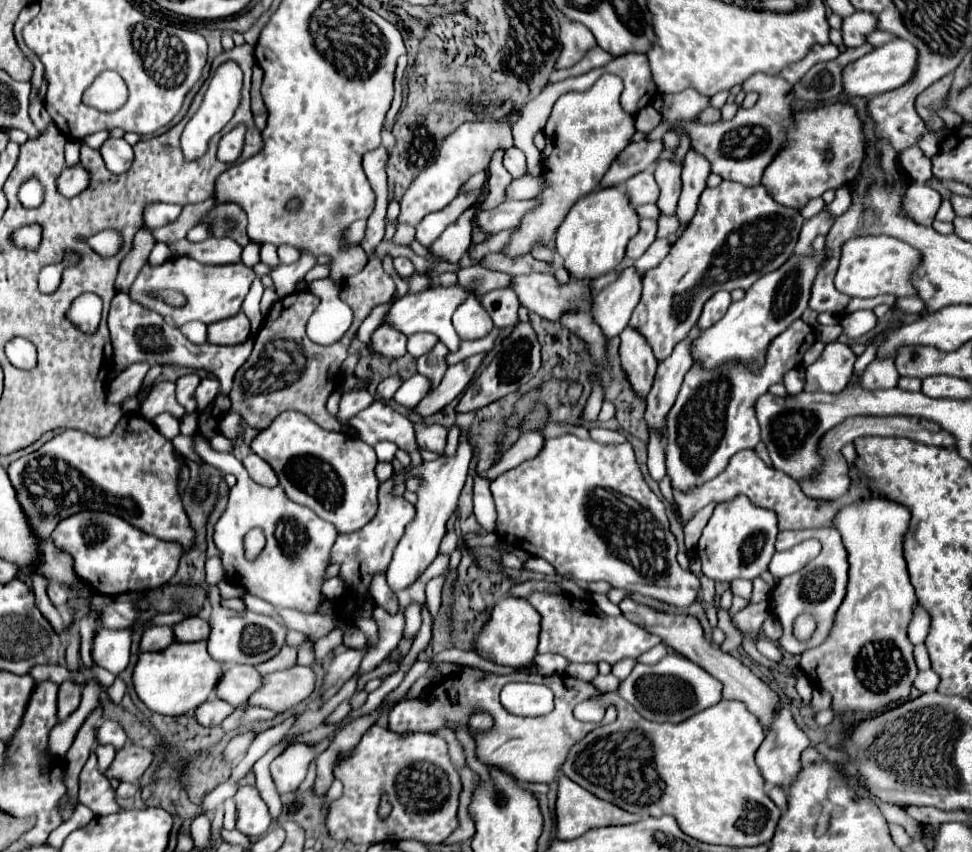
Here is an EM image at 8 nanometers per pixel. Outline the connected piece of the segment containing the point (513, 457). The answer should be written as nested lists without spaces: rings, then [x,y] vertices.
[[[529,432],[520,436],[519,440],[503,454],[500,462],[489,470],[479,474],[490,482],[503,472],[518,466],[527,459],[536,456],[544,446],[544,437],[539,432]]]

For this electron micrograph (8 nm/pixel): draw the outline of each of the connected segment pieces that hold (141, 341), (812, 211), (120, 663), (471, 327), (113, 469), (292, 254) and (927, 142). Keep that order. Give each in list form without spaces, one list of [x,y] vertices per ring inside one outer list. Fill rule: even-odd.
[[[115,296],[111,300],[108,319],[108,329],[111,336],[115,336],[113,342],[113,360],[117,370],[125,370],[127,366],[135,362],[147,362],[147,364],[159,364],[159,366],[185,366],[193,370],[207,370],[215,374],[220,382],[219,392],[223,396],[229,396],[231,384],[235,372],[241,368],[241,364],[249,358],[253,342],[251,338],[241,346],[213,346],[213,344],[193,344],[189,342],[179,328],[167,326],[165,320],[151,310],[141,308],[141,304],[131,302],[129,296]]]
[[[819,197],[810,200],[805,207],[800,210],[801,215],[805,220],[809,220],[815,215],[817,215],[825,206],[824,200]]]
[[[101,630],[93,640],[93,660],[97,666],[119,674],[129,666],[131,630]]]
[[[477,296],[465,298],[453,314],[453,326],[461,340],[477,340],[491,332],[493,320]]]
[[[139,412],[125,414],[115,430],[107,438],[93,438],[77,430],[65,430],[57,436],[53,436],[49,442],[45,442],[39,450],[15,460],[9,464],[7,472],[11,478],[11,484],[17,492],[17,500],[29,520],[31,532],[45,542],[55,526],[81,510],[93,510],[93,512],[109,512],[115,516],[121,516],[135,528],[157,536],[159,540],[173,540],[181,542],[183,550],[187,550],[193,544],[195,532],[189,526],[189,518],[183,510],[181,496],[179,496],[179,474],[183,466],[183,456],[175,450],[169,438],[161,436],[157,428],[145,420]],[[35,486],[43,486],[43,492],[37,492]]]
[[[281,244],[279,246],[279,260],[281,260],[281,264],[293,264],[299,260],[299,250],[295,246]]]
[[[927,132],[927,134],[923,134],[923,136],[919,138],[917,146],[925,152],[925,156],[927,156],[927,158],[931,158],[931,156],[933,156],[933,152],[937,152],[937,146],[939,146],[935,132]]]

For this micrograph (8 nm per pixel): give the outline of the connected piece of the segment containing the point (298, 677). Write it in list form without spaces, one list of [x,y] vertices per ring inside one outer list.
[[[293,666],[283,672],[265,676],[265,686],[257,690],[253,706],[265,706],[275,712],[285,712],[299,702],[311,698],[317,676],[311,666]]]

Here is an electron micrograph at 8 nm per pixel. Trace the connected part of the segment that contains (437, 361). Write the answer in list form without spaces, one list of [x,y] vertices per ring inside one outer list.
[[[439,342],[431,352],[417,358],[417,372],[425,374],[431,380],[431,390],[435,390],[443,380],[443,374],[447,370],[447,366],[445,366],[447,352],[449,352],[447,346],[443,346],[443,342]]]

